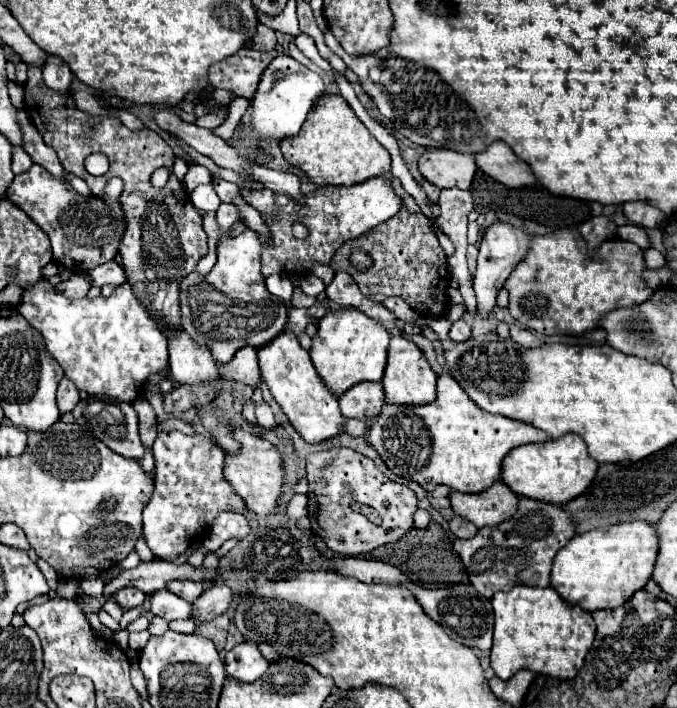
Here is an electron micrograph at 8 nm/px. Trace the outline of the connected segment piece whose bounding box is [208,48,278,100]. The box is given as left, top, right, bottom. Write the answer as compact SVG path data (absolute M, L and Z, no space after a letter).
M242 48L234 56L214 64L208 72L208 78L214 88L224 88L250 100L254 96L254 88L258 86L258 76L276 56L276 50L256 52L252 48Z

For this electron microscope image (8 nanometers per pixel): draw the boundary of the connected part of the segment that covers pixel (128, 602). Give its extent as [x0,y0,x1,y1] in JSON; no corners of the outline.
[112,586,144,608]

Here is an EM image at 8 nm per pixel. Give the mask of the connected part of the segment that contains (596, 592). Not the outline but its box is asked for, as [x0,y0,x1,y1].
[550,520,658,610]

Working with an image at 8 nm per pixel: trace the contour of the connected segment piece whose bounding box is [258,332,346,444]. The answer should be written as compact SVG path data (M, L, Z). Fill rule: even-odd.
M292 332L278 334L276 340L272 340L270 344L266 344L258 350L258 360L260 360L262 378L266 380L274 400L280 404L280 408L288 416L290 424L296 428L296 432L306 442L320 444L320 442L344 432L346 418L340 412L338 398L326 386L326 382L318 376L308 350L304 350L298 344L296 334L292 334Z

